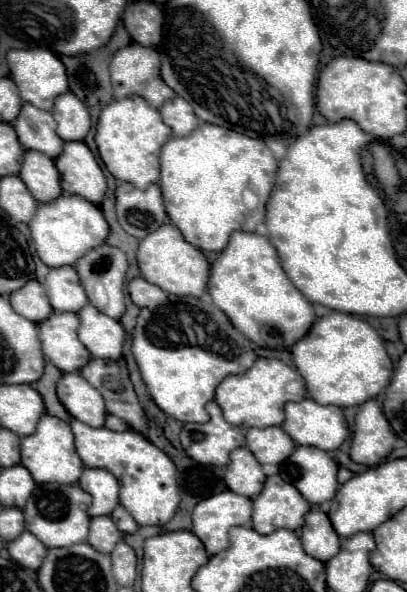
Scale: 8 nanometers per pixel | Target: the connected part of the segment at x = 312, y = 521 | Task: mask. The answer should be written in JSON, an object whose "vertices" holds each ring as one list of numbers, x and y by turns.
{"vertices":[[318,508,306,514,306,524,302,526,300,540,304,550,320,562,328,562,328,558,336,556,340,550,340,538,336,538,328,516]]}

